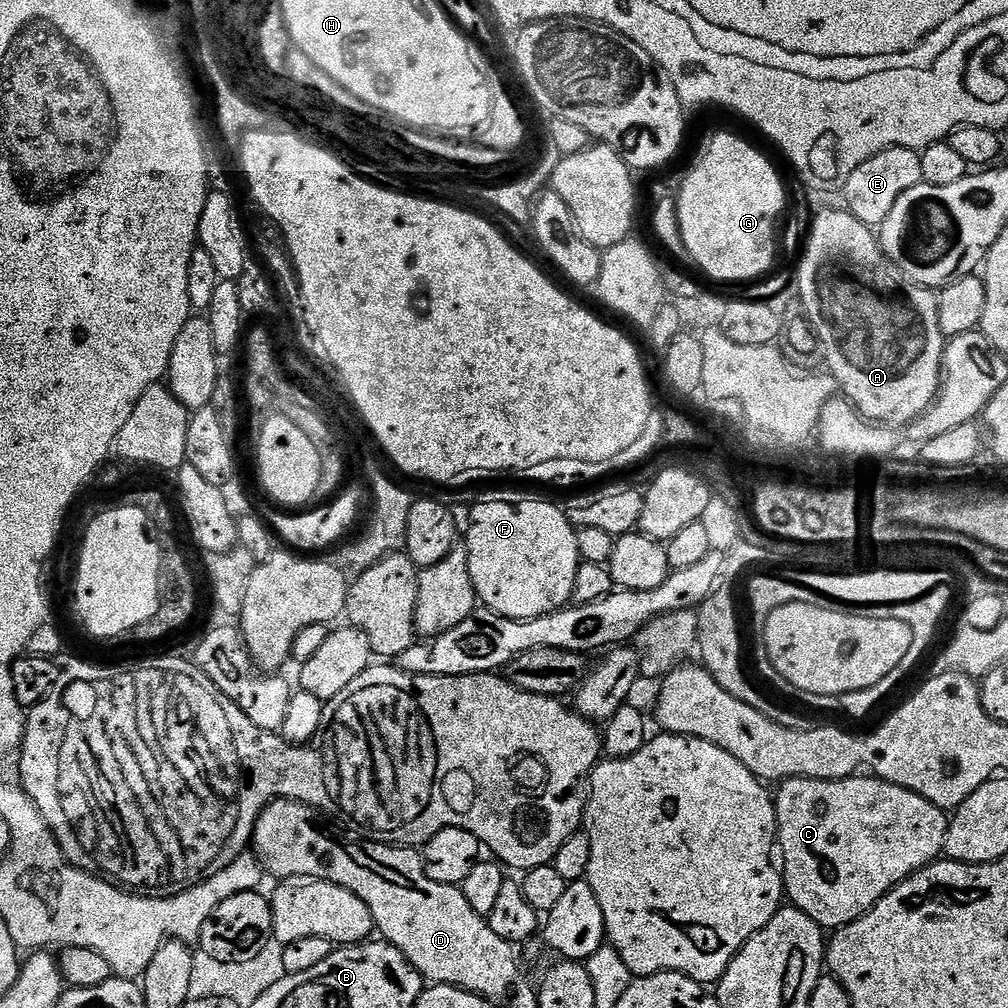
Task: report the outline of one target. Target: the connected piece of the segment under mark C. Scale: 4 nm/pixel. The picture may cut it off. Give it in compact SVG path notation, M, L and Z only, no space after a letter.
M857 774L848 776L844 780L811 780L803 776L793 780L783 781L780 789L775 789L774 799L776 802L776 831L778 833L778 852L784 855L782 860L782 875L784 877L784 890L791 907L802 910L814 922L818 922L825 930L845 928L850 922L862 918L878 903L891 888L896 888L907 876L913 876L918 870L922 870L927 864L934 864L941 859L946 834L948 833L949 813L945 809L934 806L926 798L906 790L902 786L894 786L885 780L876 779L875 775Z

